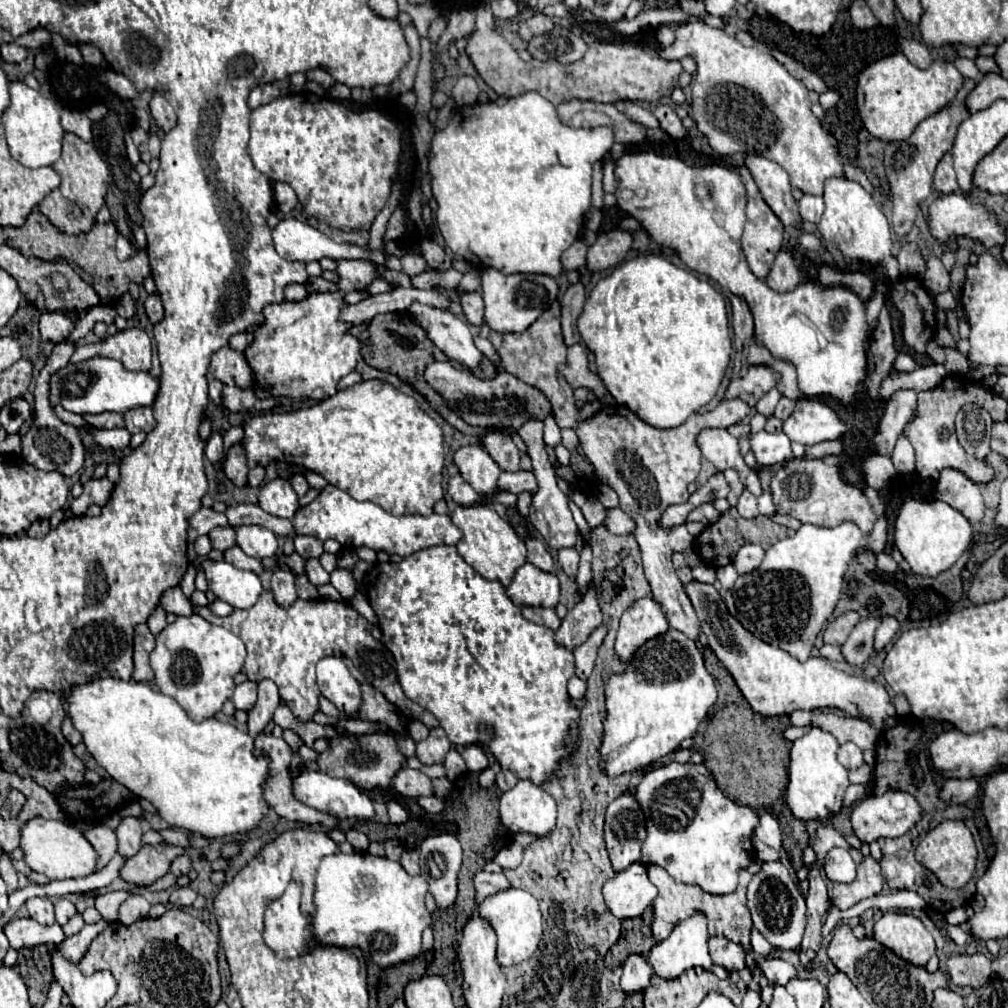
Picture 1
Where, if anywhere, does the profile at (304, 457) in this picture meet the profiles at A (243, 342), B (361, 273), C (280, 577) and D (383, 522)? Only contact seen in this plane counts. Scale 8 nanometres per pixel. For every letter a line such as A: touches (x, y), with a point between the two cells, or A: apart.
A: apart
B: touches (328, 397)
C: apart
D: touches (377, 503)

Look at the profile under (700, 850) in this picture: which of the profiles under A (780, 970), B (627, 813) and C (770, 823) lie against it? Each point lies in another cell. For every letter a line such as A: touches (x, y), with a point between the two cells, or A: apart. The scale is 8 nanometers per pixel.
A: apart
B: touches (644, 823)
C: touches (751, 835)

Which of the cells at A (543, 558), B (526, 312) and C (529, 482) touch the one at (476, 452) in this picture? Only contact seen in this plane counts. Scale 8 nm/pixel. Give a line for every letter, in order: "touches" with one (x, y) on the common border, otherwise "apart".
A: apart
B: apart
C: touches (496, 481)

